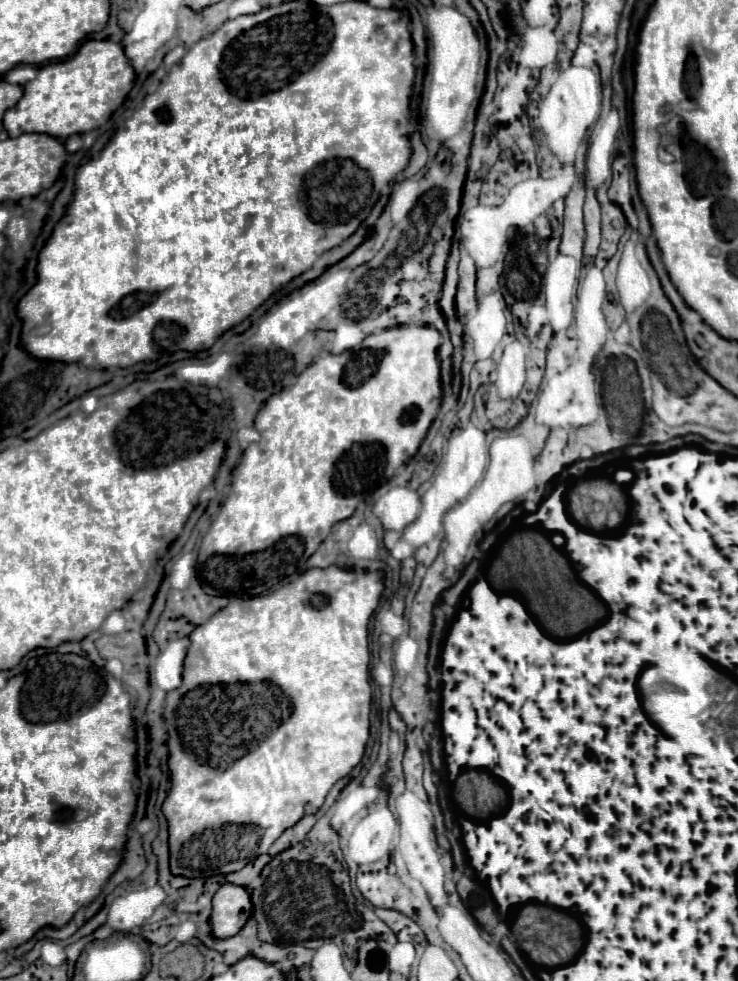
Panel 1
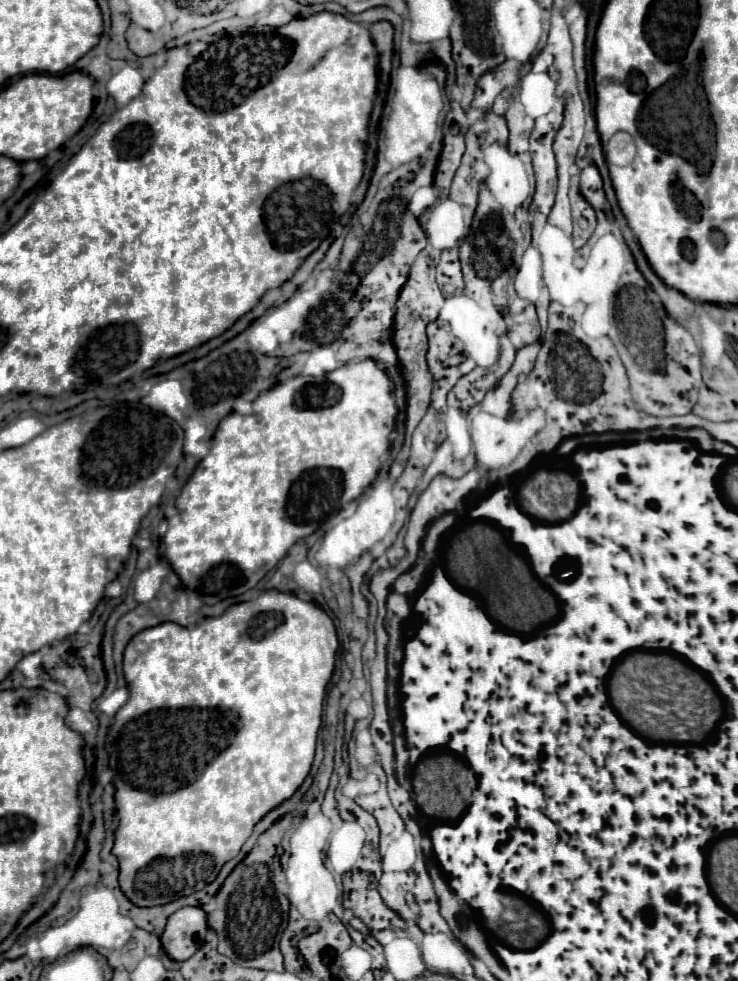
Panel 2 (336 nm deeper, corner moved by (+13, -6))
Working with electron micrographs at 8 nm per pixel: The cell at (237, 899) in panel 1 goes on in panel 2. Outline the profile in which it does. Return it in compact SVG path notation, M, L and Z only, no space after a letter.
M183 907L169 915L169 923L161 935L161 945L169 959L185 961L203 943L209 931L207 915L201 907Z

